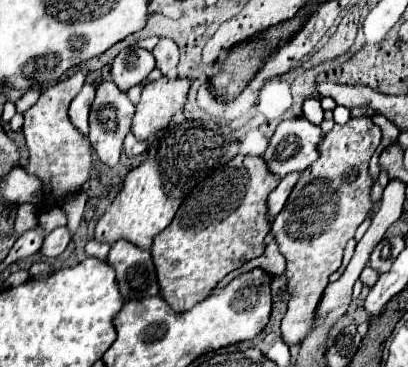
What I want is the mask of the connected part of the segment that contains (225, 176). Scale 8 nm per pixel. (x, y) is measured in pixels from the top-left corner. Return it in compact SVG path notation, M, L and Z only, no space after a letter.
M235 157L227 163L227 167L215 171L201 189L193 191L183 205L179 207L179 213L175 215L175 221L159 237L155 237L151 253L153 263L157 269L157 281L161 287L161 297L175 309L175 311L187 311L195 303L203 301L211 289L231 271L247 263L249 259L255 259L265 249L265 235L269 231L267 221L267 195L277 187L277 179L267 171L267 165L263 157Z

